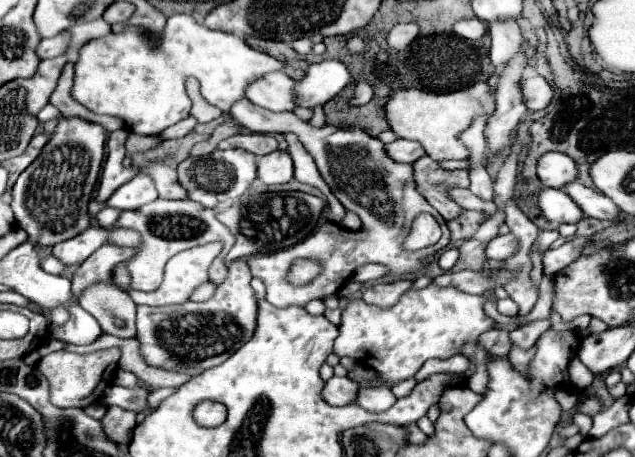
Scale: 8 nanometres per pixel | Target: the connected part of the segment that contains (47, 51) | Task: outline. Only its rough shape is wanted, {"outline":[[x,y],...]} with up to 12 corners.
{"outline":[[65,32],[55,38],[41,40],[37,56],[55,58],[65,52],[69,36]]}

